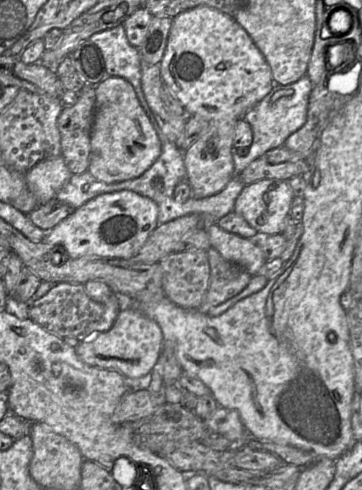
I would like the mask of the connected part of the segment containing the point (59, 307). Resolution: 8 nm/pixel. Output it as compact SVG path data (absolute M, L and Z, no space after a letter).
M57 283L44 296L29 302L29 318L48 332L61 338L70 336L83 342L94 335L108 331L121 308L114 293L106 302L96 302L85 292L84 284Z

